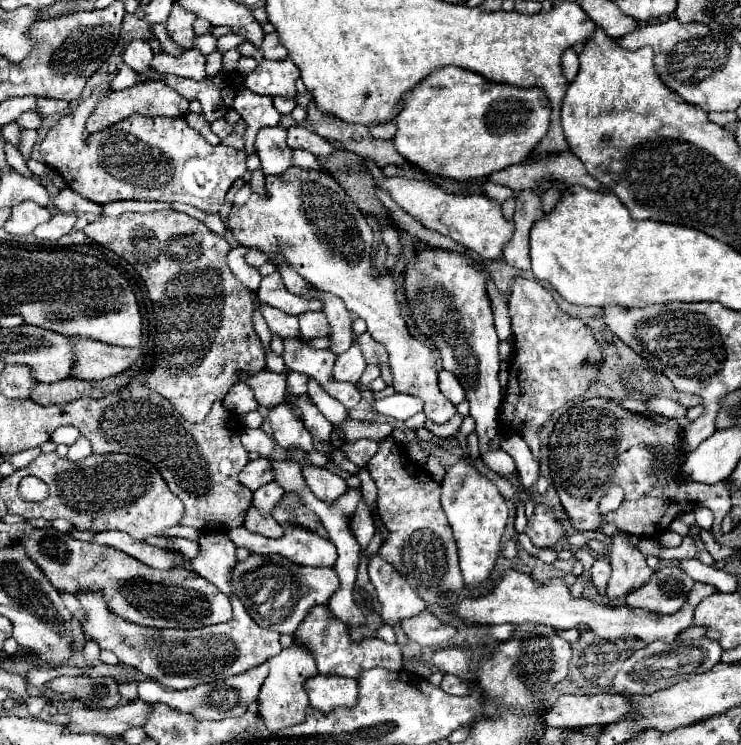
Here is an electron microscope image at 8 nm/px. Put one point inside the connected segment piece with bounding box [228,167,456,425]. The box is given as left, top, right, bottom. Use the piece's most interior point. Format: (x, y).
(306, 217)

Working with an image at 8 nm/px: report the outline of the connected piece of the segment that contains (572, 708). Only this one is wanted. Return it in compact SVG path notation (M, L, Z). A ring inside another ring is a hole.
M598 693L598 695L562 695L556 705L546 713L550 727L586 727L614 723L620 715L630 711L630 703L622 695Z

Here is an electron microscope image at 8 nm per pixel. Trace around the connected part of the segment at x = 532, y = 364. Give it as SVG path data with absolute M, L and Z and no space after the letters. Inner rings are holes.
M518 277L514 281L512 295L510 295L510 323L512 323L512 333L516 337L516 347L514 347L516 351L514 351L514 359L510 361L510 379L508 379L508 385L506 385L508 391L502 403L500 427L504 433L522 435L524 441L530 445L534 457L540 459L538 433L542 425L552 417L554 411L558 411L570 399L580 397L598 379L596 373L600 369L602 351L592 331L580 319L570 317L562 309L558 309L552 293L532 277Z

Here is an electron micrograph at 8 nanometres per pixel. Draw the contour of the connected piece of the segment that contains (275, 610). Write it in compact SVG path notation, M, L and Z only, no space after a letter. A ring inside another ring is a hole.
M256 555L236 561L232 587L238 599L246 603L250 617L262 627L292 635L314 605L324 605L338 589L340 581L332 567L306 567L290 563L282 555Z

